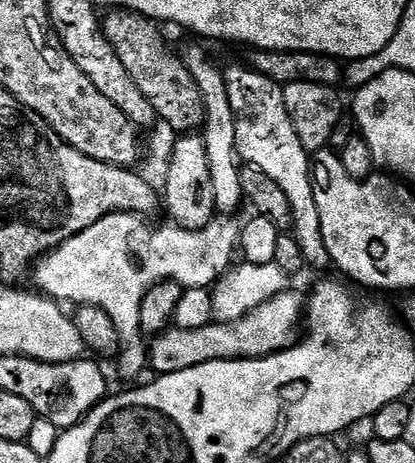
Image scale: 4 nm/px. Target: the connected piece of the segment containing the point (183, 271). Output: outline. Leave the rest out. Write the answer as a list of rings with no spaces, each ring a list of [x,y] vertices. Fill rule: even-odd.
[[[114,212],[111,216],[101,218],[93,226],[81,230],[81,234],[69,238],[60,248],[55,248],[42,257],[33,268],[36,284],[34,287],[56,302],[72,300],[72,305],[75,306],[88,304],[105,310],[105,314],[113,318],[113,326],[117,326],[119,335],[119,376],[123,380],[131,380],[127,382],[138,381],[143,368],[145,372],[149,364],[149,348],[141,330],[141,302],[145,294],[162,280],[175,280],[183,285],[184,289],[210,289],[232,267],[231,259],[237,256],[237,249],[241,244],[240,221],[231,219],[235,218],[216,218],[209,226],[196,232],[174,226],[159,228],[154,232],[144,217],[133,216],[130,212]]]

